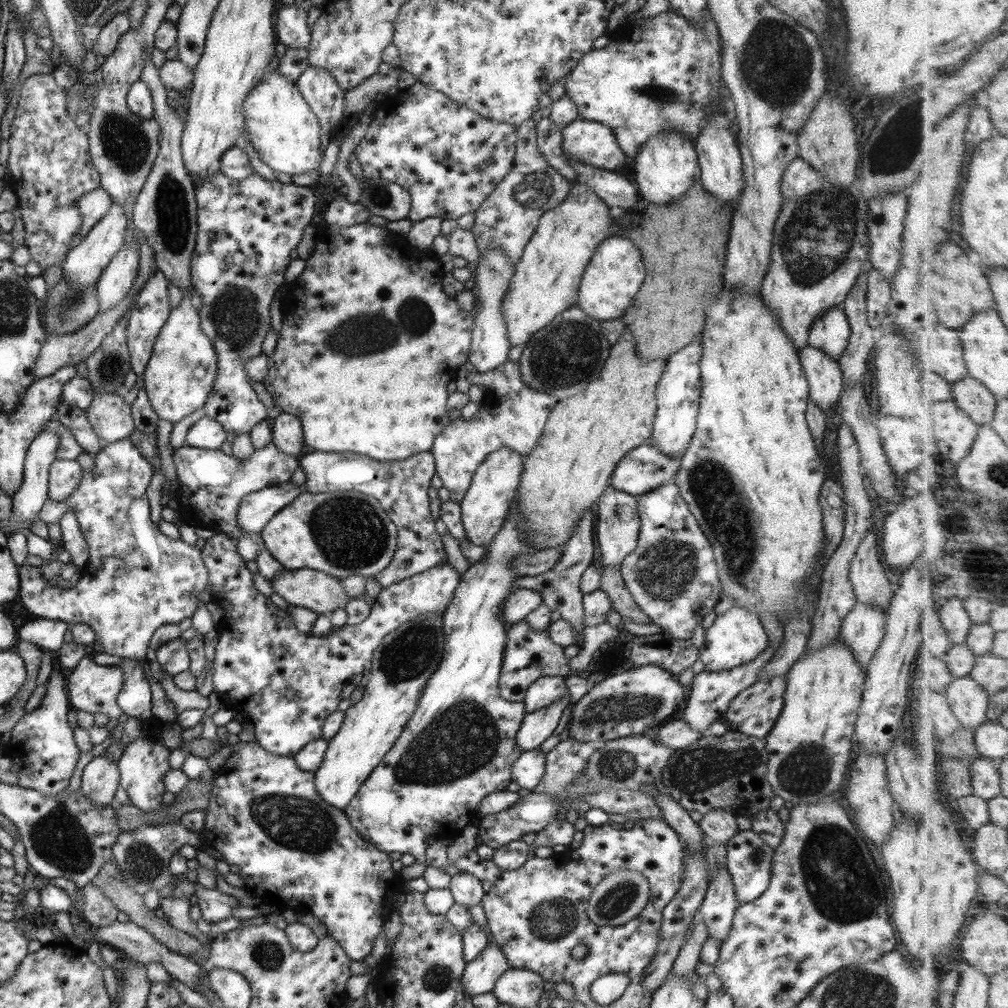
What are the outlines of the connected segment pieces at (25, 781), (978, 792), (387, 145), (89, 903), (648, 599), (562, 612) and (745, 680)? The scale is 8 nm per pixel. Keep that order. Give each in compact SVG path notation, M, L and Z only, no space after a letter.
M51 667L40 704L31 712L21 715L11 728L9 742L1 749L3 756L11 760L8 771L17 776L16 785L21 788L33 788L43 796L55 796L67 787L80 753L73 740L73 731L65 720L70 704L65 675L61 675L61 671L61 668L52 670Z
M980 756L970 766L974 795L984 800L998 798L1002 794L1002 778L998 764Z
M415 81L408 89L386 94L373 110L373 119L352 153L365 177L379 177L393 182L409 193L410 209L407 218L412 222L427 217L457 220L467 212L473 213L513 163L515 127L481 118L469 108L422 82Z
M87 883L80 890L84 898L81 918L87 926L105 927L116 921L117 908L97 887Z
M672 482L637 496L636 512L640 521L636 545L619 564L624 587L661 632L687 640L703 616L721 600L711 545Z
M590 510L581 513L580 520L577 520L571 535L565 540L561 550L559 561L553 565L553 568L547 572L535 576L517 576L513 580L513 588L523 588L524 590L533 590L539 592L542 597L542 604L549 608L549 611L559 613L561 619L571 624L575 628L575 646L581 648L583 642L583 606L582 593L580 592L580 582L583 571L591 564L593 560L593 526L595 521L591 517Z
M768 643L760 654L757 654L755 658L741 666L735 666L729 670L705 670L701 671L699 674L694 674L689 690L689 698L680 719L683 720L689 728L693 728L693 730L697 730L697 732L701 732L702 734L708 732L711 723L719 721L721 714L727 710L729 701L731 701L735 695L739 694L741 690L755 682L755 678L757 678L757 674L759 674L759 668L773 657L774 652L775 651Z

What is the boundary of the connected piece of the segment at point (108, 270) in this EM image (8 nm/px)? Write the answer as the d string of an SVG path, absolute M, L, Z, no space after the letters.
M135 237L133 243L123 245L101 272L95 283L97 313L111 309L129 293L133 279L137 276L139 244Z

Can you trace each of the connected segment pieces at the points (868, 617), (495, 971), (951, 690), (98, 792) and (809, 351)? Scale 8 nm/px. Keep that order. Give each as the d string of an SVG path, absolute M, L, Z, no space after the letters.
M859 601L849 609L849 613L839 625L837 640L851 650L852 656L863 672L879 648L885 625L885 612L877 605L867 605Z
M492 941L490 946L486 945L485 949L481 950L477 958L466 962L460 979L463 993L471 998L492 992L497 978L500 978L501 974L509 968L503 952Z
M971 676L956 678L946 692L949 706L957 720L965 728L976 731L988 721L990 695L977 680Z
M99 755L89 759L89 763L85 764L80 776L79 792L97 808L110 806L114 803L113 795L118 782L117 762Z
M805 345L798 350L799 363L808 384L808 400L821 410L835 406L842 393L843 380L838 362L825 351Z

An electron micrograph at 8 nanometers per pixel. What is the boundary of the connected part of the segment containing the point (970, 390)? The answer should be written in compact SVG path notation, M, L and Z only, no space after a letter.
M969 376L952 383L951 390L957 406L960 406L973 422L977 422L980 426L991 425L997 410L997 396L988 386Z

